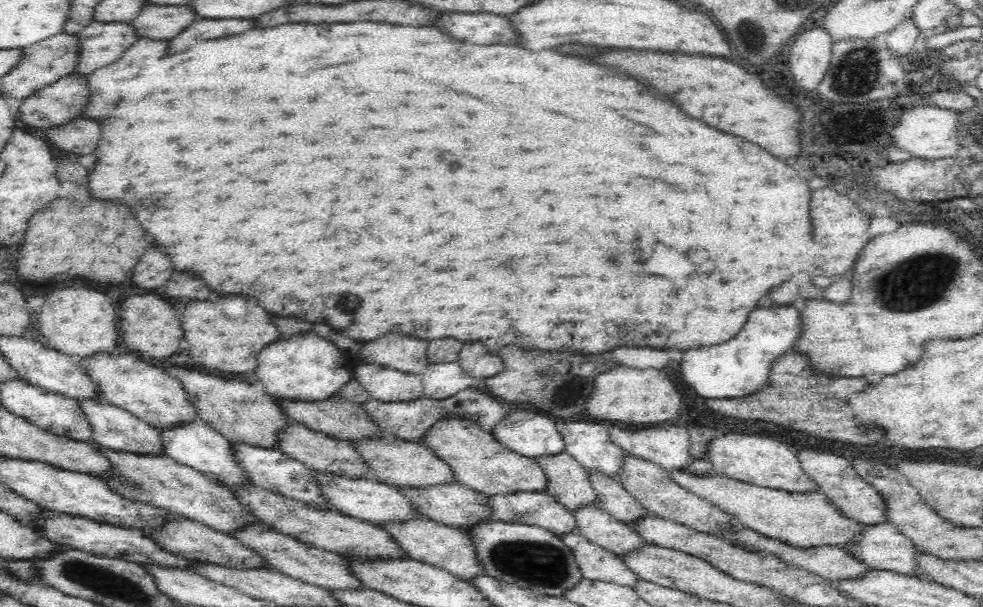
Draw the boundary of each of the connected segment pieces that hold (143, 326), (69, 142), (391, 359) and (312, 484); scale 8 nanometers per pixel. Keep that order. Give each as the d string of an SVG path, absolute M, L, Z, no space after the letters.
M140 294L140 296L128 296L120 306L120 320L118 328L124 332L124 342L130 350L139 350L144 356L150 358L168 358L170 346L172 354L178 350L178 344L182 340L180 320L174 316L174 308L162 300L160 296L152 294Z
M72 120L60 128L46 129L46 138L60 150L80 156L94 154L100 140L100 124L94 120Z
M386 334L374 342L362 344L358 358L363 363L379 363L398 371L419 375L430 364L426 358L426 348L426 340L408 338L402 334Z
M230 441L229 443L230 449L232 449L234 457L236 457L236 463L238 463L238 467L242 469L244 477L248 479L248 483L255 487L281 494L296 502L317 504L317 506L322 506L322 508L328 507L328 504L326 504L326 501L324 501L322 495L320 495L320 489L318 489L316 481L312 479L312 472L314 470L310 467L307 467L298 460L290 458L290 456L276 448L260 448L238 441Z

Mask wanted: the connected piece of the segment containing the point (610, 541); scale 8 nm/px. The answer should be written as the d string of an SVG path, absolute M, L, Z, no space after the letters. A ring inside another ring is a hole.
M596 505L578 506L572 510L572 517L576 521L576 532L615 555L647 544L627 523L616 520Z

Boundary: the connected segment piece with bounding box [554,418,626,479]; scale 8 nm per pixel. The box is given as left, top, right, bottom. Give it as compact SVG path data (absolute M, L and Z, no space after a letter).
M555 420L556 429L564 442L564 452L586 469L599 470L613 479L626 454L609 440L607 423Z

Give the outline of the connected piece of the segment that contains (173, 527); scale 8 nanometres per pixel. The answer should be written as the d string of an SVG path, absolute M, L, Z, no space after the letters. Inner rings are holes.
M182 515L164 516L162 524L156 528L142 528L142 534L152 539L160 549L172 553L176 557L188 560L198 560L230 568L250 570L250 568L266 567L266 561L258 553L244 547L240 541L226 533L215 531L213 528L187 519Z

